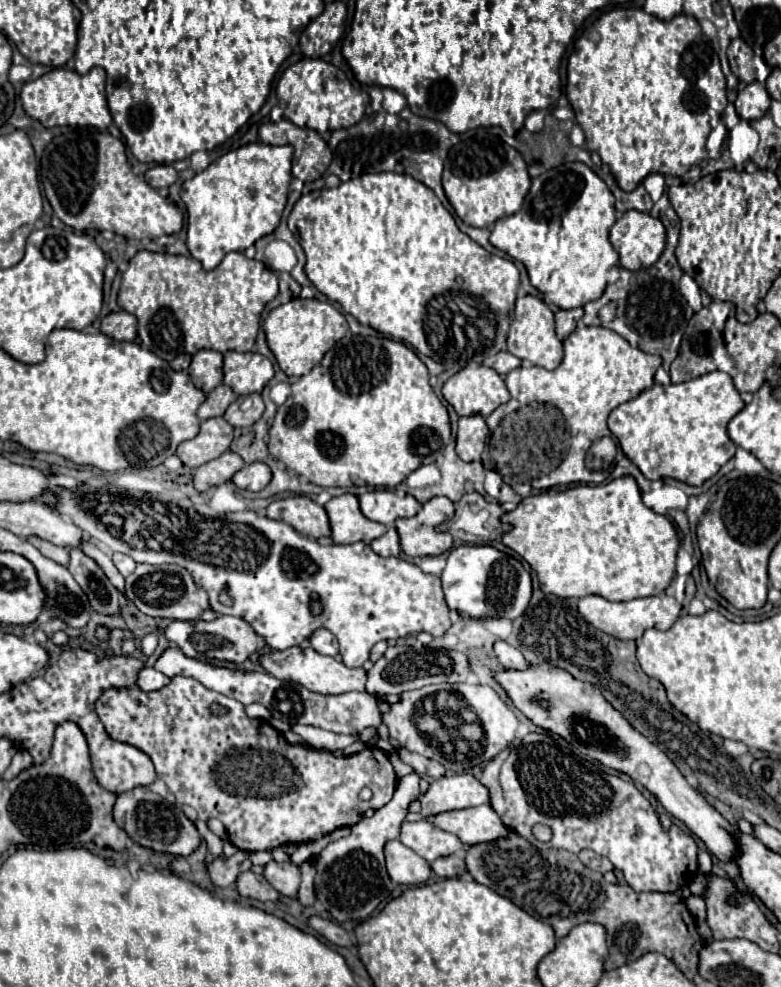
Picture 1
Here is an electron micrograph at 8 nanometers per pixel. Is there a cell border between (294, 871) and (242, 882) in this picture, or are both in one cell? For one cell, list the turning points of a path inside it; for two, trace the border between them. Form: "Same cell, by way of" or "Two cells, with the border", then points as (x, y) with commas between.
Two cells, with the border (263, 874), (265, 876), (265, 879), (280, 893), (280, 896)

